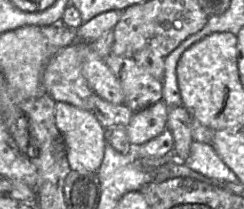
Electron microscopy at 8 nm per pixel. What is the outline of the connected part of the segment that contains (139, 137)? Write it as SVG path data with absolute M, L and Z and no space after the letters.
M164 100L137 111L127 126L127 135L132 146L140 146L159 136L167 127L168 106Z

